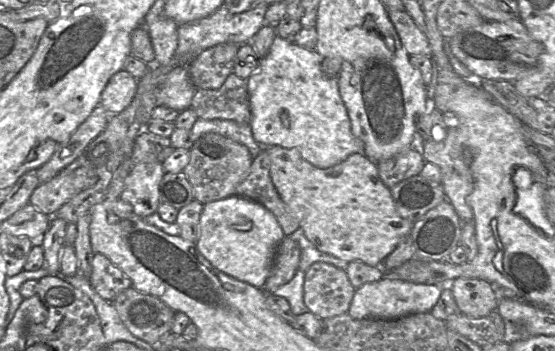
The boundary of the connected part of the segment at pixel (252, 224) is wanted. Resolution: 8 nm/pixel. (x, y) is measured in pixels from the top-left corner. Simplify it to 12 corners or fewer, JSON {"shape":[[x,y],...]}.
{"shape":[[204,204],[196,247],[261,289],[284,237],[262,204]]}

